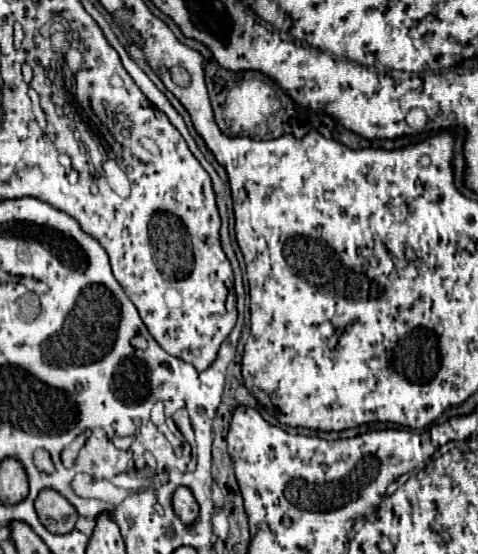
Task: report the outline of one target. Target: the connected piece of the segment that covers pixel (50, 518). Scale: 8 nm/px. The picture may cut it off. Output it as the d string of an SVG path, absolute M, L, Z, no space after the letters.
M42 490L34 502L42 526L52 534L68 534L76 520L76 508L56 490Z

